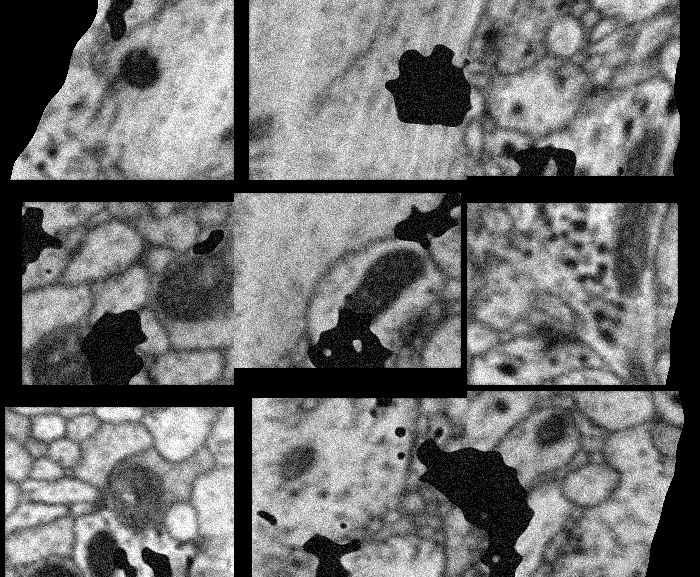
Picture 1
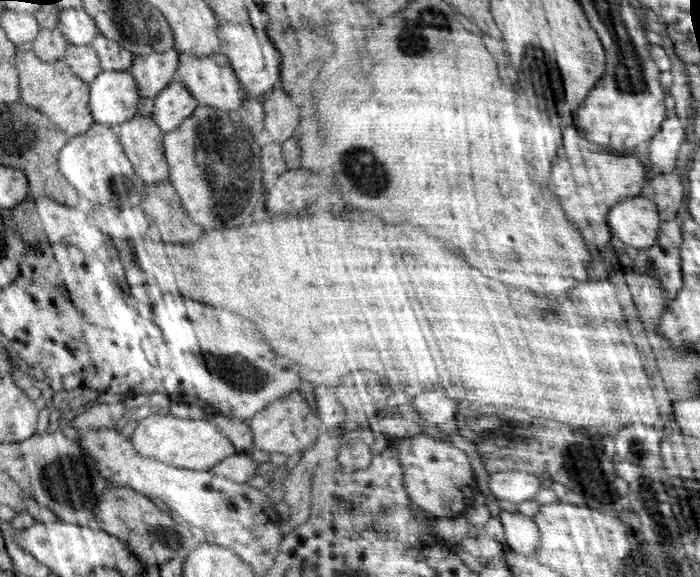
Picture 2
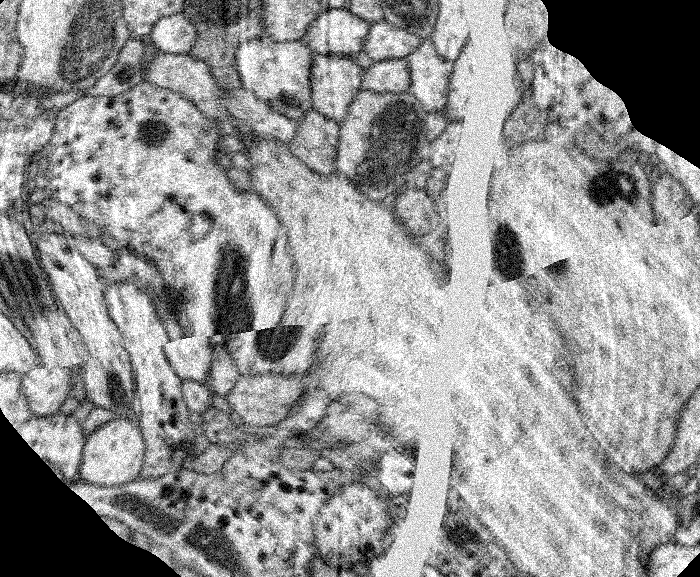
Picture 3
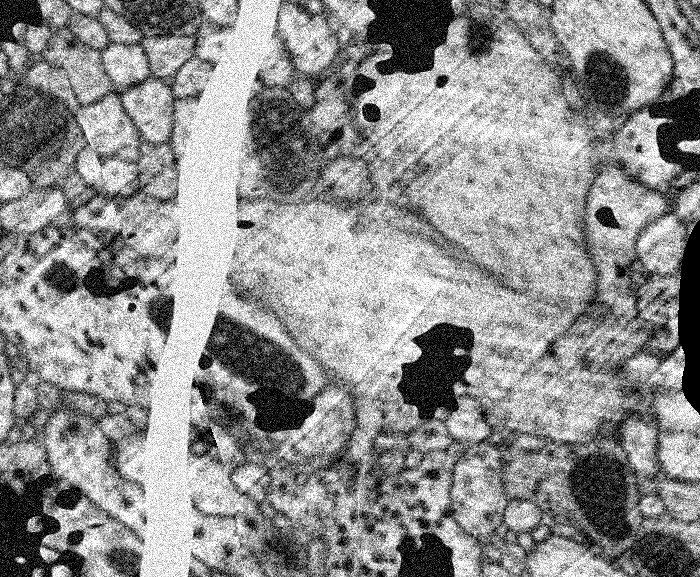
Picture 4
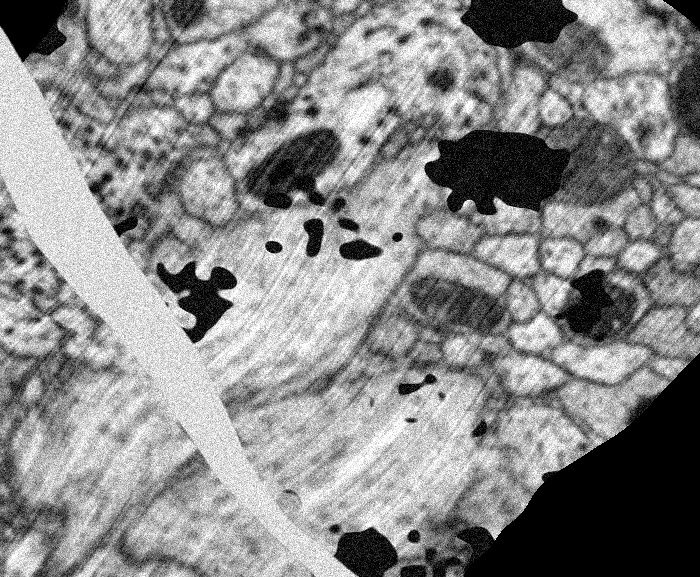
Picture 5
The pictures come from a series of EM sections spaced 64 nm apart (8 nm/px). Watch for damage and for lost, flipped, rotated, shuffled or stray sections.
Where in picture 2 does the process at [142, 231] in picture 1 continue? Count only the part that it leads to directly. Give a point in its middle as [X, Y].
[282, 119]

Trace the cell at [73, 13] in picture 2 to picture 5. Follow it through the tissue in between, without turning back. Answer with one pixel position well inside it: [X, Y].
[638, 257]

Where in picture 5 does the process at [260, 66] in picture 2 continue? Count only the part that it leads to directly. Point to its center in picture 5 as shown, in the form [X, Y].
[521, 374]

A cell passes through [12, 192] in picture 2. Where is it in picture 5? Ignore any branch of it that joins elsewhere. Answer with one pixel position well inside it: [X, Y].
[554, 108]

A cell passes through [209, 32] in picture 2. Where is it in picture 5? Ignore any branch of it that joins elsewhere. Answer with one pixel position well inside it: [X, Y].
[610, 365]

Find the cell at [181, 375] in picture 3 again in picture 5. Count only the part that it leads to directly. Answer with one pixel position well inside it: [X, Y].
[240, 89]

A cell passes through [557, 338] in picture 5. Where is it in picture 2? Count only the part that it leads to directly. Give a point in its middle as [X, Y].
[210, 80]

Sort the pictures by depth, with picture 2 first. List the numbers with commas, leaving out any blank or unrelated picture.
2, 3, 1, 4, 5

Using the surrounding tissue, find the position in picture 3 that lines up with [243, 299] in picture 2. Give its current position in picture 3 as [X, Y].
[315, 264]

